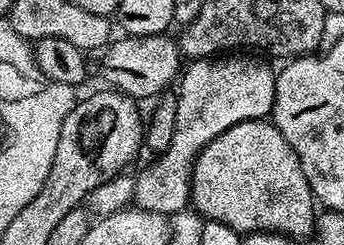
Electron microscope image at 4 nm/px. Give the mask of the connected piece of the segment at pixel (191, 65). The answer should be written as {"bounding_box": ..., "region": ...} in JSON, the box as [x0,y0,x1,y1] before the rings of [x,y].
{"bounding_box":[132,55,277,215],"region":[[[218,55],[193,59],[184,66],[175,89],[177,114],[171,147],[154,160],[157,161],[154,165],[136,174],[132,200],[136,208],[166,215],[182,212],[190,204],[189,182],[193,161],[203,147],[239,123],[259,121],[272,114],[277,78],[274,70],[269,70],[264,63],[253,55]]]}

